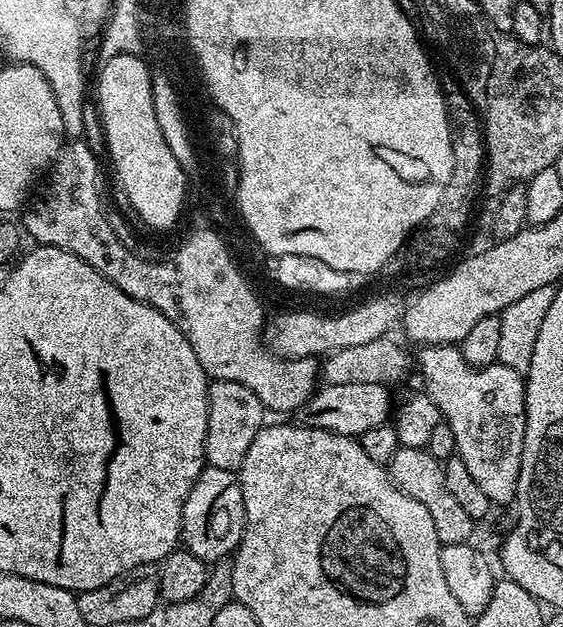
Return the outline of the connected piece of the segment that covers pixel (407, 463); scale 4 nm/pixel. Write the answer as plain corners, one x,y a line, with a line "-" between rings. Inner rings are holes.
400,447
392,455
390,463
385,468
387,474
391,476
392,483
398,489
405,491
405,495
409,495
409,499
417,499
417,503
421,503
425,507
425,511
429,511
429,515
433,519
433,527
437,527
437,539
440,546
462,541
470,542
473,522
468,513
461,508
461,503
457,503
457,499
453,499
453,495
449,495
449,491
445,487
443,466
444,462
433,459
433,455
429,455
426,448

